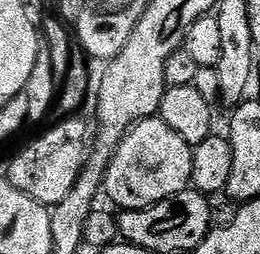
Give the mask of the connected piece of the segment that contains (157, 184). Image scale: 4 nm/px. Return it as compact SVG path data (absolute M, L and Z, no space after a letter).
M159 116L147 117L128 130L114 151L108 172L104 175L103 192L117 205L117 210L148 209L151 205L162 203L184 189L192 180L193 146L170 131Z

